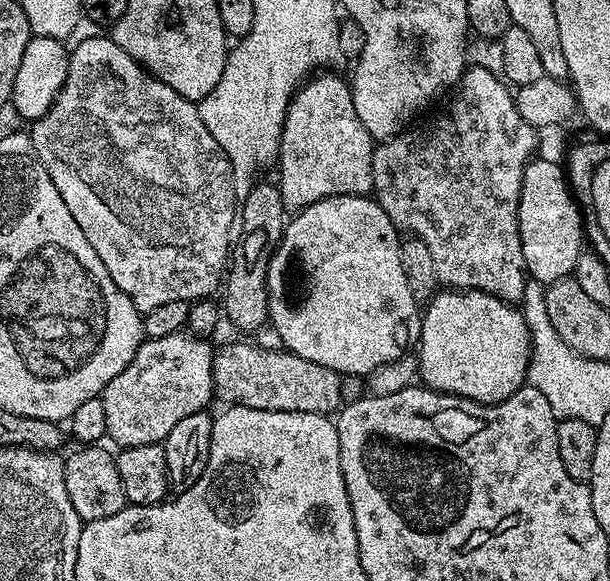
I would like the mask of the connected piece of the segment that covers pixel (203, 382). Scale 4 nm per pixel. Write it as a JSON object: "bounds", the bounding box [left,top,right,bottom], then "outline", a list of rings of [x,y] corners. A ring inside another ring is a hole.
{"bounds":[103,332,214,447],"outline":[[[177,332],[161,338],[150,338],[141,342],[134,360],[106,384],[103,392],[106,408],[107,437],[117,442],[117,447],[141,446],[142,444],[163,443],[170,431],[186,416],[194,416],[199,410],[207,411],[208,401],[213,401],[212,356],[214,346],[211,341],[195,337],[187,332]]]}

